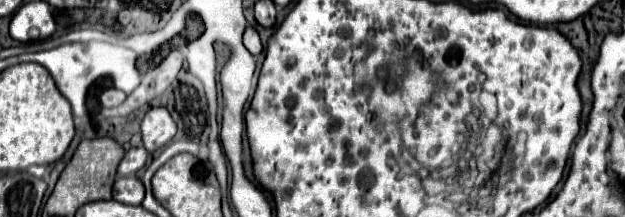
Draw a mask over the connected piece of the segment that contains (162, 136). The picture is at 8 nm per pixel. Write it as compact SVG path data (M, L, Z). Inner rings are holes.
M152 107L142 119L142 141L150 153L162 149L176 135L176 123L168 109Z

